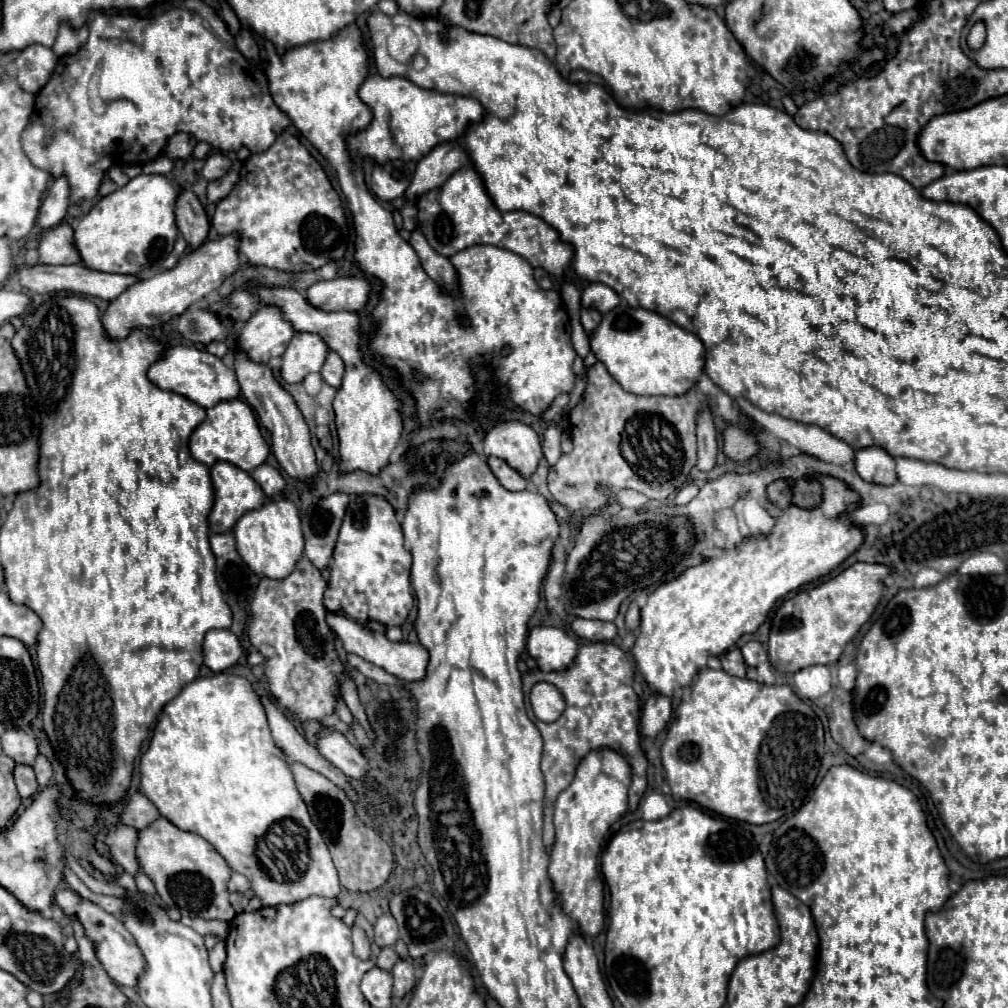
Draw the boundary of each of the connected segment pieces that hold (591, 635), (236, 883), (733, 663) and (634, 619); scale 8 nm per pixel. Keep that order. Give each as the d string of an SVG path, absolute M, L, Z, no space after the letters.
M575 618L571 622L571 630L589 642L603 642L603 640L613 640L617 636L617 628L613 622L603 622L603 620L583 620Z
M233 874L231 876L231 882L229 882L231 892L247 892L249 888L251 888L251 884L243 874Z
M731 646L725 654L719 656L721 664L723 664L723 670L731 676L737 676L737 678L745 678L745 662L743 662L743 656L741 656L741 650L737 646Z
M635 600L629 604L629 610L625 614L625 624L627 624L629 632L635 632L639 628L639 606Z

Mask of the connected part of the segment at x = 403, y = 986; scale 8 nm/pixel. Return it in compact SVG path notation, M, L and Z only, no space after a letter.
M399 960L393 970L391 970L395 984L393 984L393 994L395 996L405 996L413 986L415 986L415 968L411 960Z

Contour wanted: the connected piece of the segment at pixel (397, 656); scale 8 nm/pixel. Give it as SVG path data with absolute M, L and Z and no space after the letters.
M329 612L327 614L327 624L329 628L341 638L345 650L349 654L357 654L361 656L363 660L375 664L375 666L381 666L385 668L389 674L401 678L401 680L407 680L407 682L413 682L413 680L421 680L425 676L425 668L427 668L427 662L429 662L429 654L427 650L421 646L421 644L409 644L409 642L391 642L385 634L379 634L379 632L373 632L365 626L361 626L359 622L351 620L349 616L345 614L337 614L337 612Z

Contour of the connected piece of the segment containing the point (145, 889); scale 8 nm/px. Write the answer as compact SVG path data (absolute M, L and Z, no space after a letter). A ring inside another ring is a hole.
M139 872L139 874L135 876L135 880L137 880L137 886L139 886L139 890L141 890L145 896L149 896L149 898L157 898L155 884L151 884L151 878L149 878L145 872Z

